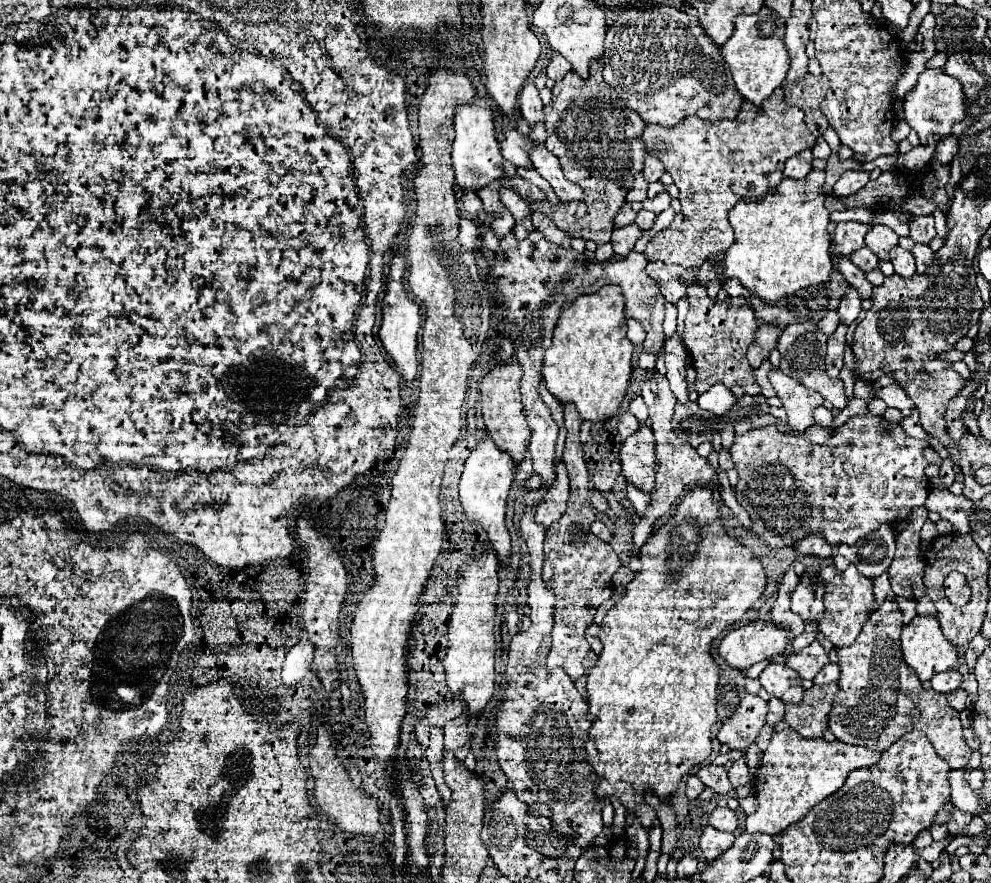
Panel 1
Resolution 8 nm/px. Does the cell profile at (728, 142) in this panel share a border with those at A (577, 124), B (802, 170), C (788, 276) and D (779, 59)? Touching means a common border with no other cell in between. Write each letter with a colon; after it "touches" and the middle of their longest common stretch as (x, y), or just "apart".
A: touches (643, 140)
B: touches (791, 157)
C: touches (745, 200)
D: touches (763, 100)

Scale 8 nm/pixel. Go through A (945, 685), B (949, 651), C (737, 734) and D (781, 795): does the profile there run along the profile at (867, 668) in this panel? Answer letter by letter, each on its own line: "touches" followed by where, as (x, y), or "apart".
A: touches (938, 691)
B: touches (903, 656)
C: apart
D: touches (858, 745)

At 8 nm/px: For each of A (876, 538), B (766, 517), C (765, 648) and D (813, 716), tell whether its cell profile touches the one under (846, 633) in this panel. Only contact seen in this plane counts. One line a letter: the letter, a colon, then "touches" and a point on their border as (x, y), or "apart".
A: touches (855, 567)
B: apart
C: apart
D: apart

